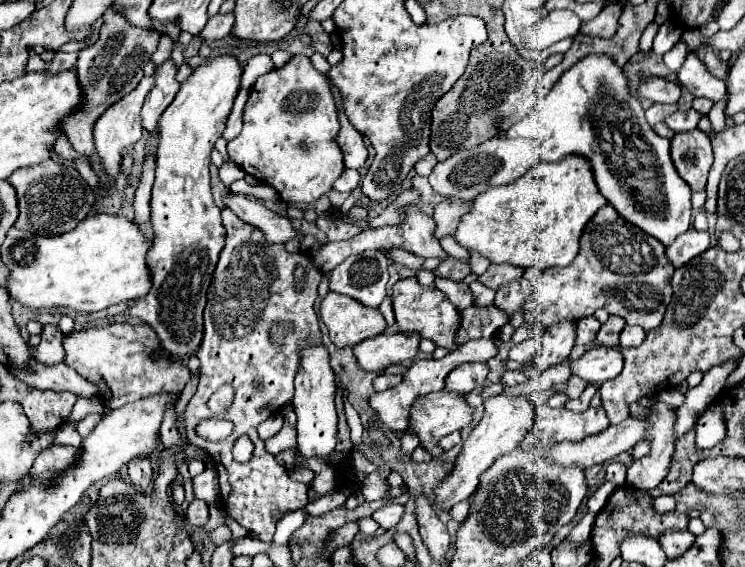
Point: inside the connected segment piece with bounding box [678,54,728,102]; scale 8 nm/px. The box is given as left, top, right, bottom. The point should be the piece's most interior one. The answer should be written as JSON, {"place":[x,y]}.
{"place":[694,76]}

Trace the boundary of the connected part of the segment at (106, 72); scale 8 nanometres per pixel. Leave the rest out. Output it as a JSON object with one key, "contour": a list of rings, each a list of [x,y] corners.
{"contour":[[[108,8],[104,12],[104,24],[100,28],[100,38],[92,48],[86,48],[80,52],[76,70],[80,84],[84,86],[84,104],[80,106],[80,114],[74,114],[68,122],[64,122],[64,130],[68,130],[68,140],[72,146],[86,154],[94,154],[94,138],[92,138],[92,126],[96,118],[114,102],[118,102],[122,96],[126,96],[130,90],[138,86],[138,82],[144,76],[144,66],[148,64],[152,52],[158,46],[160,34],[156,30],[138,28],[132,26],[124,14],[118,14],[114,8]]]}

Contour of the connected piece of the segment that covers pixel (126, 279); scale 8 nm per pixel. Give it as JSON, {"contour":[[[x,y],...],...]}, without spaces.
{"contour":[[[88,216],[74,230],[56,238],[42,238],[24,230],[10,228],[2,244],[2,260],[10,268],[8,292],[12,298],[30,308],[66,306],[80,312],[94,312],[120,302],[134,302],[146,296],[152,288],[152,274],[146,264],[146,254],[150,248],[152,240],[146,238],[146,234],[126,216]]]}

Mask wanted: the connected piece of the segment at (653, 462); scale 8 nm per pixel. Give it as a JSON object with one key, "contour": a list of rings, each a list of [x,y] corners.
{"contour":[[[654,402],[650,406],[654,410],[654,414],[650,416],[650,420],[638,420],[638,418],[626,418],[624,422],[616,424],[616,426],[608,426],[604,432],[588,436],[580,442],[562,442],[562,444],[554,444],[550,448],[546,448],[544,452],[544,462],[550,464],[562,464],[562,466],[578,466],[582,470],[588,470],[596,464],[604,464],[608,458],[614,458],[622,452],[626,452],[628,448],[632,448],[634,444],[638,444],[640,440],[650,440],[652,442],[652,450],[648,456],[644,456],[633,463],[626,474],[626,484],[636,489],[650,490],[656,488],[664,476],[668,474],[668,466],[670,466],[670,458],[674,454],[674,438],[672,438],[672,422],[674,422],[674,412],[676,408],[666,406],[666,404],[658,404]]]}

